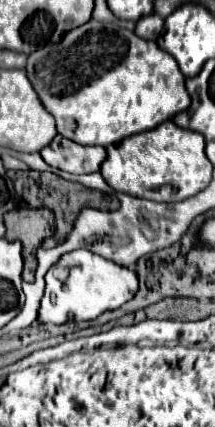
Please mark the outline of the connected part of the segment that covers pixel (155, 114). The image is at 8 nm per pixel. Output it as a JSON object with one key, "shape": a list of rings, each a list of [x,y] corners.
{"shape":[[[87,21],[85,25],[69,31],[57,45],[47,45],[29,55],[27,77],[37,91],[45,109],[57,121],[57,133],[79,145],[111,145],[129,135],[149,131],[163,121],[173,119],[191,103],[185,77],[177,69],[177,61],[163,51],[155,41],[137,37],[133,31],[107,21]]]}

